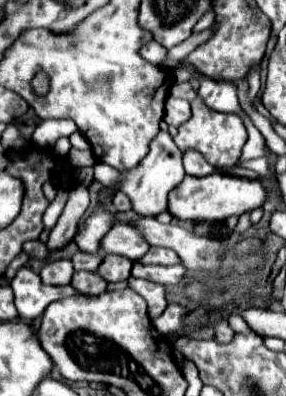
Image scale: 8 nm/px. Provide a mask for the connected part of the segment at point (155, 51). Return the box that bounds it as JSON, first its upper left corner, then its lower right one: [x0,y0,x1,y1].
[141,41,167,65]

